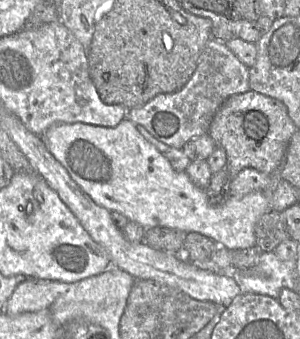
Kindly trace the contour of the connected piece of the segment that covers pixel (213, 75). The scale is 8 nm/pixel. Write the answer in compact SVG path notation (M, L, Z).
M210 38L200 55L192 77L180 91L158 94L144 105L128 109L126 118L143 126L156 139L172 148L182 148L188 141L208 134L211 121L225 100L232 95L250 90L249 68L237 58L225 43Z

